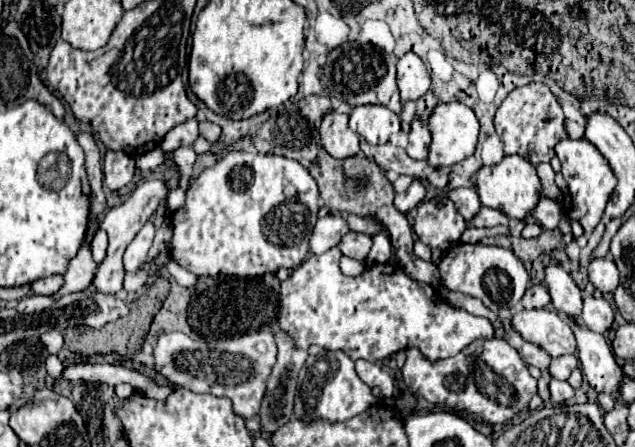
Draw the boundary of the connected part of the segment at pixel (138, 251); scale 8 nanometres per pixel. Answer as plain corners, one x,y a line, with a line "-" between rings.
146,223
138,235
134,237
134,241
128,245
126,253
124,253
124,267
126,271
136,271
144,261
146,261
146,255
148,255
148,249
152,245
152,239
154,239
154,225
152,223

